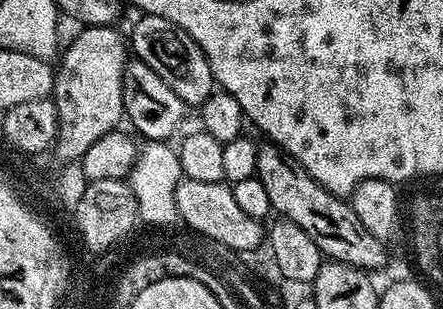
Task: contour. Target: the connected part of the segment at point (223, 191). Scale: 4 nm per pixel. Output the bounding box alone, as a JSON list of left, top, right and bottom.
[175,178,264,251]

